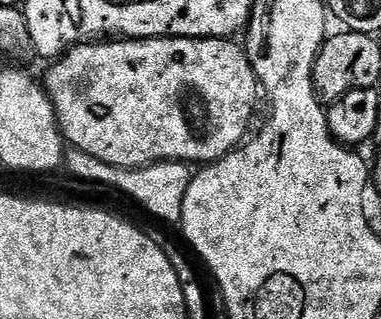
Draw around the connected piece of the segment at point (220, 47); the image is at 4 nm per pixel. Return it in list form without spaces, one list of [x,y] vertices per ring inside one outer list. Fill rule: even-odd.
[[[162,36],[155,40],[131,40],[128,38],[117,38],[112,42],[86,42],[84,44],[78,44],[76,48],[69,49],[64,56],[60,57],[52,65],[53,68],[46,74],[45,80],[43,79],[43,87],[47,95],[49,95],[49,101],[53,103],[53,109],[57,115],[57,125],[61,128],[61,135],[72,147],[83,150],[87,154],[91,154],[91,158],[99,158],[99,162],[107,162],[111,166],[119,166],[120,168],[146,168],[148,164],[159,164],[162,160],[180,160],[182,162],[188,162],[193,166],[208,166],[215,160],[222,160],[228,152],[232,152],[234,148],[238,147],[246,139],[247,133],[245,131],[249,128],[249,123],[253,120],[253,107],[257,104],[257,96],[259,100],[259,81],[257,76],[253,73],[253,67],[249,61],[249,56],[246,54],[244,47],[240,43],[234,42],[229,38],[202,38],[199,40],[189,40],[185,36]]]

